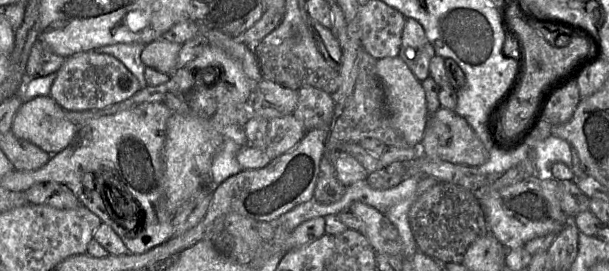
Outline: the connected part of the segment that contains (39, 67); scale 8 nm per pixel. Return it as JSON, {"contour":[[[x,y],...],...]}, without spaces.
{"contour":[[[38,19],[36,22],[36,39],[32,45],[26,65],[26,75],[30,78],[44,77],[57,73],[65,58],[52,52],[39,38]]]}

